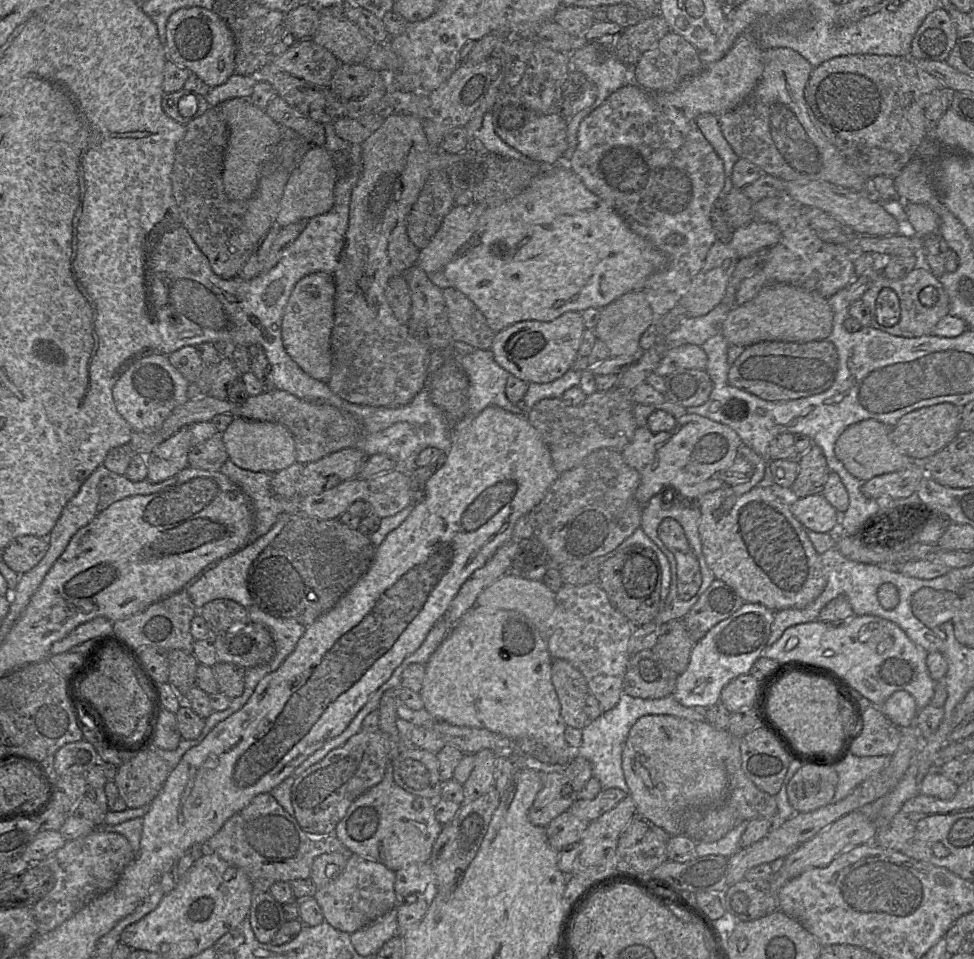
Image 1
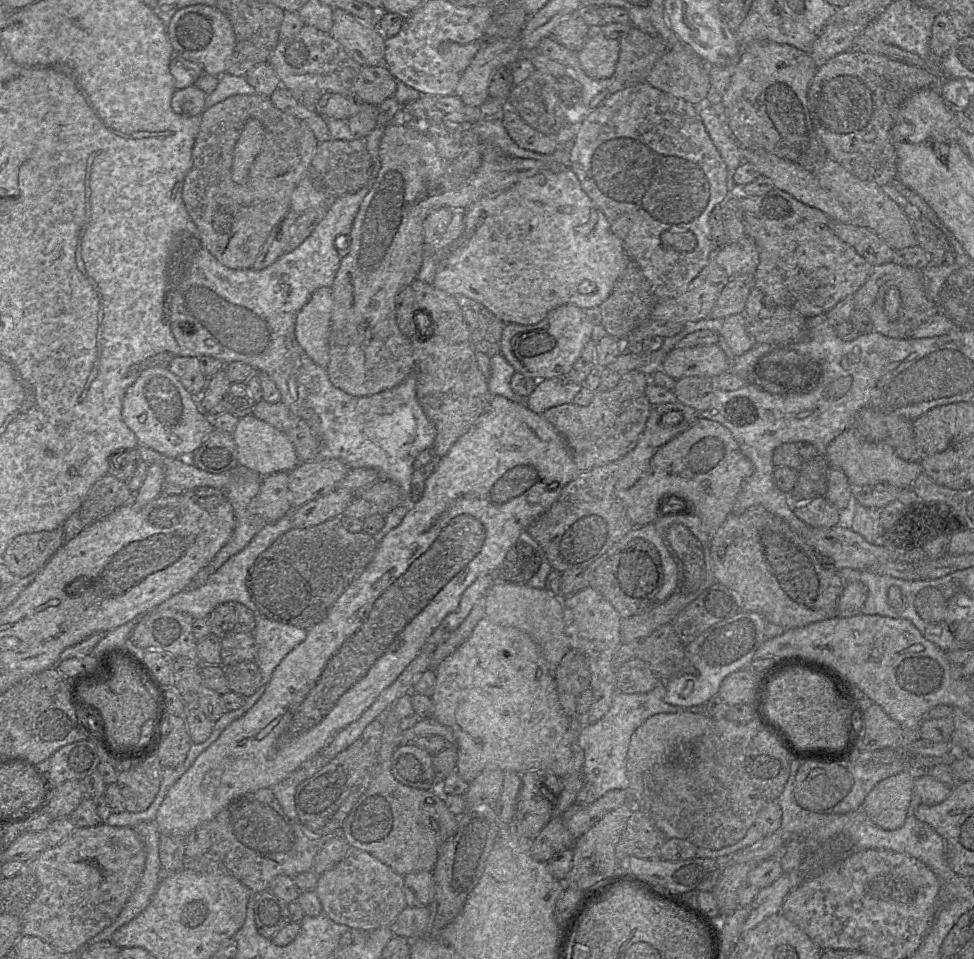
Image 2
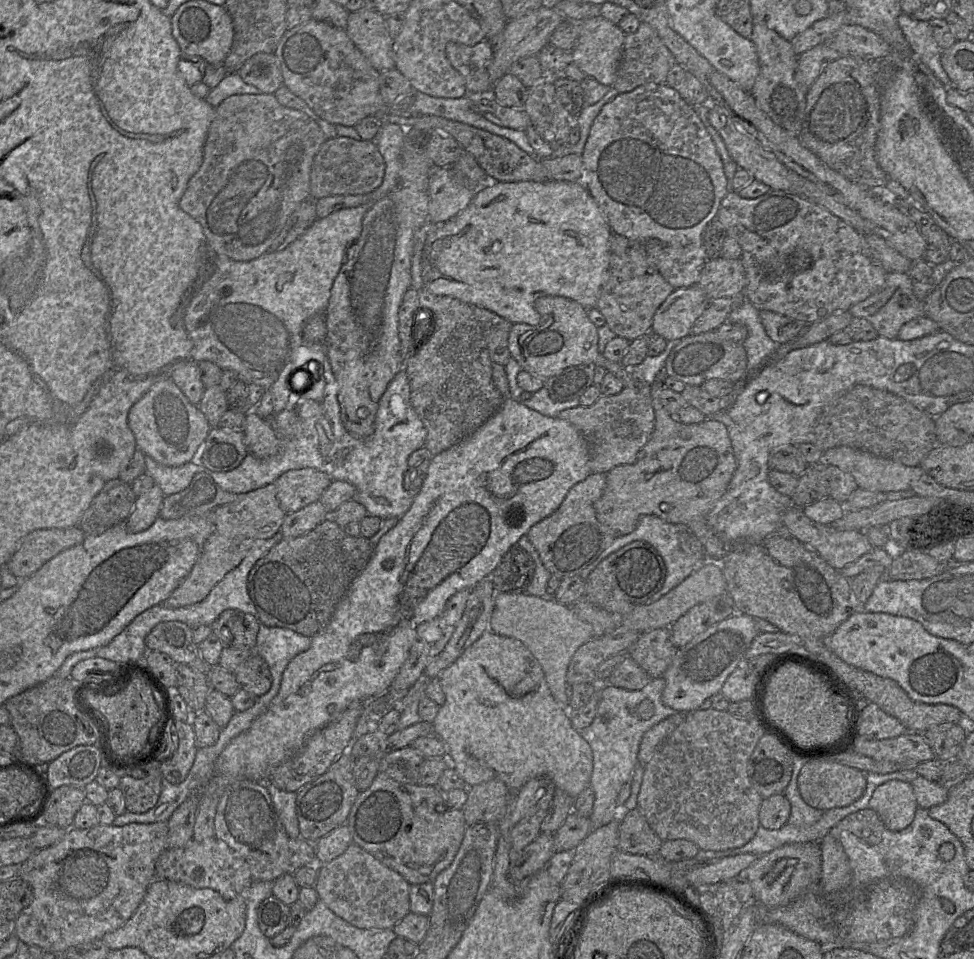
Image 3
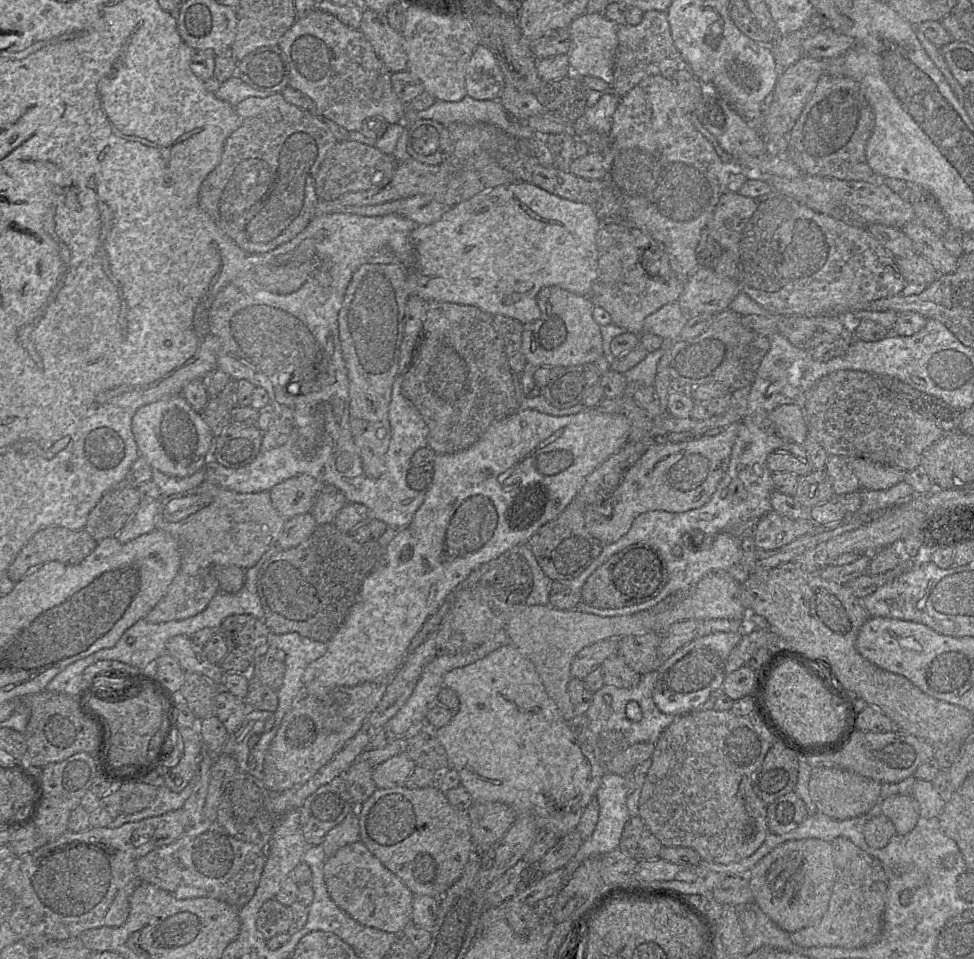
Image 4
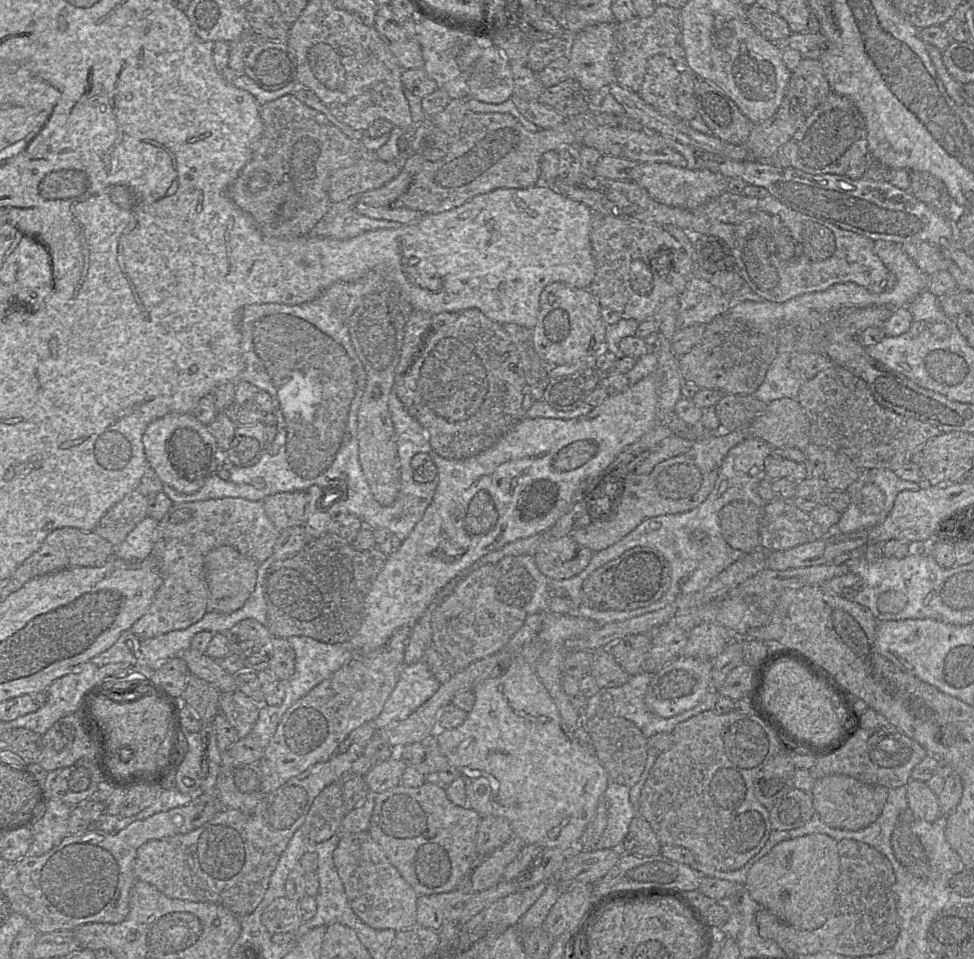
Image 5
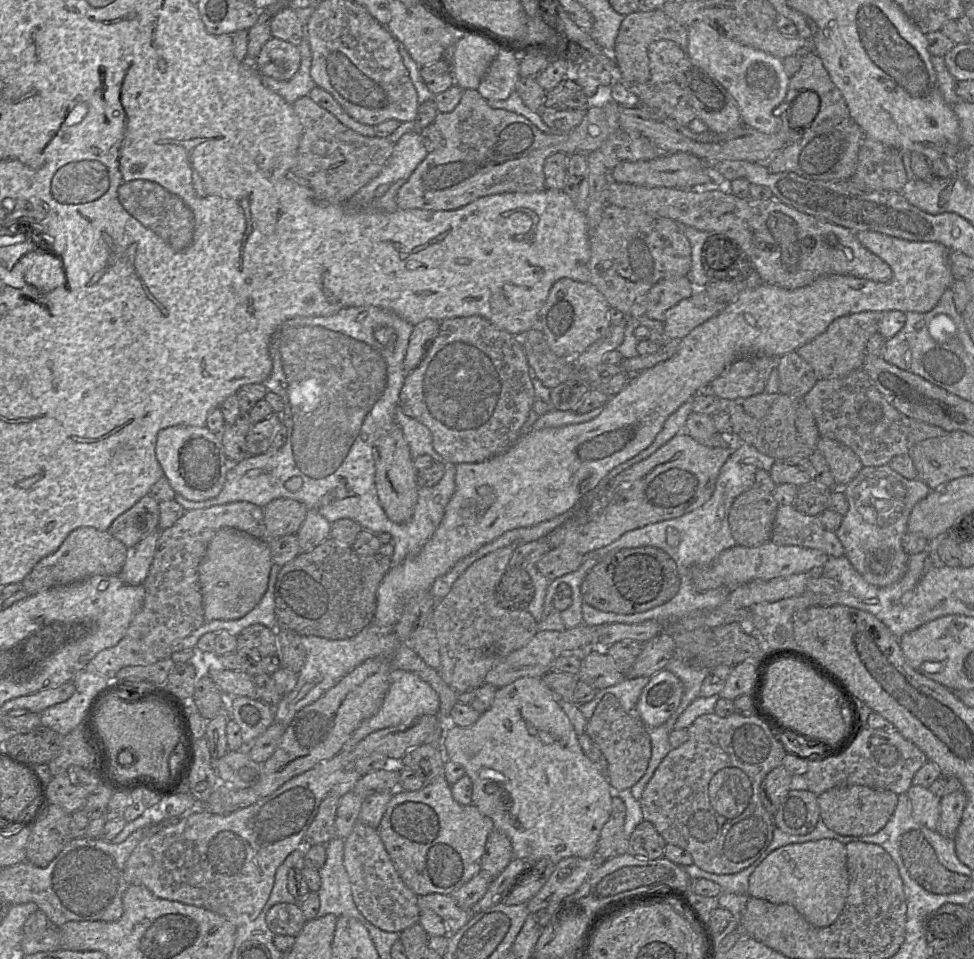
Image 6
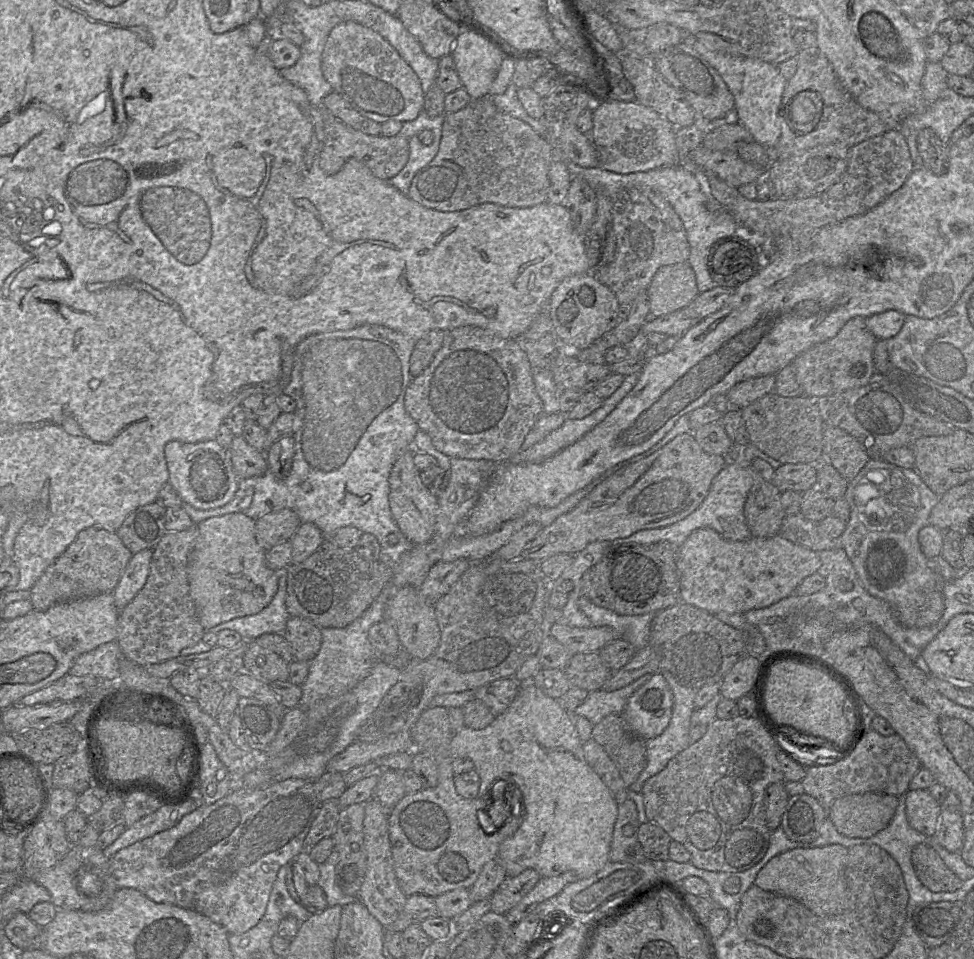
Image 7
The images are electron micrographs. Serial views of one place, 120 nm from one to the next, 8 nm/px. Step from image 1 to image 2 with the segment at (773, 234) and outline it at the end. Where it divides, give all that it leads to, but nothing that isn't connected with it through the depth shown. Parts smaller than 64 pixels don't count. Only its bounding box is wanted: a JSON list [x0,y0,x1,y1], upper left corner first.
[713,236,759,278]

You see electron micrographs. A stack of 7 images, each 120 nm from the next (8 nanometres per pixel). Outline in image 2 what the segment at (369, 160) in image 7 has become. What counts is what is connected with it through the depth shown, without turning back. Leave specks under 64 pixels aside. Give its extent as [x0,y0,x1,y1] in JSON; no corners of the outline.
[182,94,318,269]

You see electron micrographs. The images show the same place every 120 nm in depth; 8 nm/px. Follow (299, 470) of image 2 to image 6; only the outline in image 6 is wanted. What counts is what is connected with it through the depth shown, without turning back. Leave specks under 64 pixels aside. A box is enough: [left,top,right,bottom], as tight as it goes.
[263,499,307,539]

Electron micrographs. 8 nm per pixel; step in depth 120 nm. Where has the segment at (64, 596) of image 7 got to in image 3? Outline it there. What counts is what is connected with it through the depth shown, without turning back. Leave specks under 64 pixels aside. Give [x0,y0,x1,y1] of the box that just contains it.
[5,526,85,580]

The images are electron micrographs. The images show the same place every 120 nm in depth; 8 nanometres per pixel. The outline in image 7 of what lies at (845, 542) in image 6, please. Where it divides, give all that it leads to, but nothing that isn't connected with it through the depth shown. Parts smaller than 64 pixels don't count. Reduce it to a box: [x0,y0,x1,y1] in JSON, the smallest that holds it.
[840,459,946,628]

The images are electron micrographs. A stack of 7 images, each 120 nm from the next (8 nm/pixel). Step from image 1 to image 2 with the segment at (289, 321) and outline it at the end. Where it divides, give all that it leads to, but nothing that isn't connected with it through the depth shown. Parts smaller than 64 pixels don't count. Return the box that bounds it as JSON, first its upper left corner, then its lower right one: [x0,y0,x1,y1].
[295,287,332,368]

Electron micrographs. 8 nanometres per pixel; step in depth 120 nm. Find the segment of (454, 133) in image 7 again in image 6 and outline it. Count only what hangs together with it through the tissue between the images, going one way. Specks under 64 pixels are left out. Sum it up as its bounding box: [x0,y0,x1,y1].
[396,89,614,210]

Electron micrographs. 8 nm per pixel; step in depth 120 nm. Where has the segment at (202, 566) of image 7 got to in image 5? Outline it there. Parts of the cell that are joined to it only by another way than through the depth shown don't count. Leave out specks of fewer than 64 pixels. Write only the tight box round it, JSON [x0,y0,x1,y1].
[205,546,259,614]

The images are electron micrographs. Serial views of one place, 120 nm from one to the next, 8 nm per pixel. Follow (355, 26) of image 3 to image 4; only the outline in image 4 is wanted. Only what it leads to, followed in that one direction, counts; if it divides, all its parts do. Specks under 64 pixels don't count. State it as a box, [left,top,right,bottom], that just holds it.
[359,9,407,73]

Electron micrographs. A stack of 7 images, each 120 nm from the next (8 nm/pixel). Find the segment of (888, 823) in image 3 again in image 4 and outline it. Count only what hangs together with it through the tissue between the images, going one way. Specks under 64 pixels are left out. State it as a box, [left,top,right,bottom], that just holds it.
[881,795,920,835]

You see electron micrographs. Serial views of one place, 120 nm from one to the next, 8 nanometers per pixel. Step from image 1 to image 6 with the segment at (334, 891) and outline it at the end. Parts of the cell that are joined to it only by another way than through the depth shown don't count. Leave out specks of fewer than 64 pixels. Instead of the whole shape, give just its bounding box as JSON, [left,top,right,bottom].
[343,823,418,934]

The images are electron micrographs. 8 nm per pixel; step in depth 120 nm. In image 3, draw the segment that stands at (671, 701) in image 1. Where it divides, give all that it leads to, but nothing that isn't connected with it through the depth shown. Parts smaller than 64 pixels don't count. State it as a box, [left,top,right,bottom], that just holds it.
[580,677,678,830]

